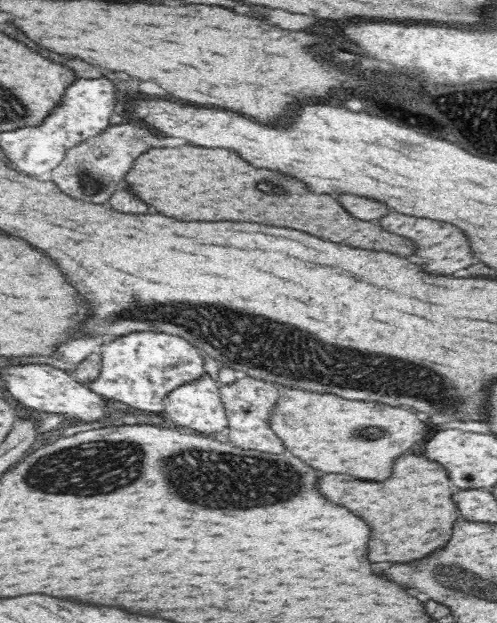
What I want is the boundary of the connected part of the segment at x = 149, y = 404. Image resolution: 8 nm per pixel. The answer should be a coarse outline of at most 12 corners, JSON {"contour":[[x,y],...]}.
{"contour":[[133,332],[101,344],[81,382],[110,405],[164,411],[205,372],[185,338]]}

